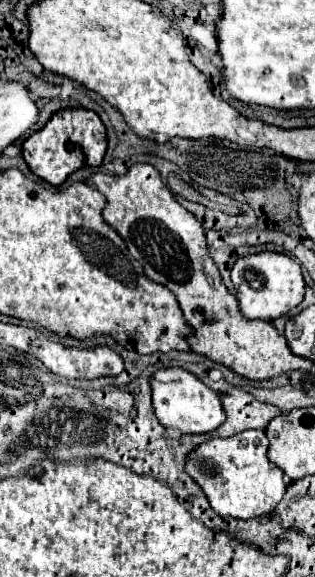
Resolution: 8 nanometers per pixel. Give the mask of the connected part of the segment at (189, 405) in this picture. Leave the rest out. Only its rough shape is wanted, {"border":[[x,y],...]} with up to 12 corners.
{"border":[[184,369],[154,373],[164,427],[210,433],[226,419],[220,395]]}

